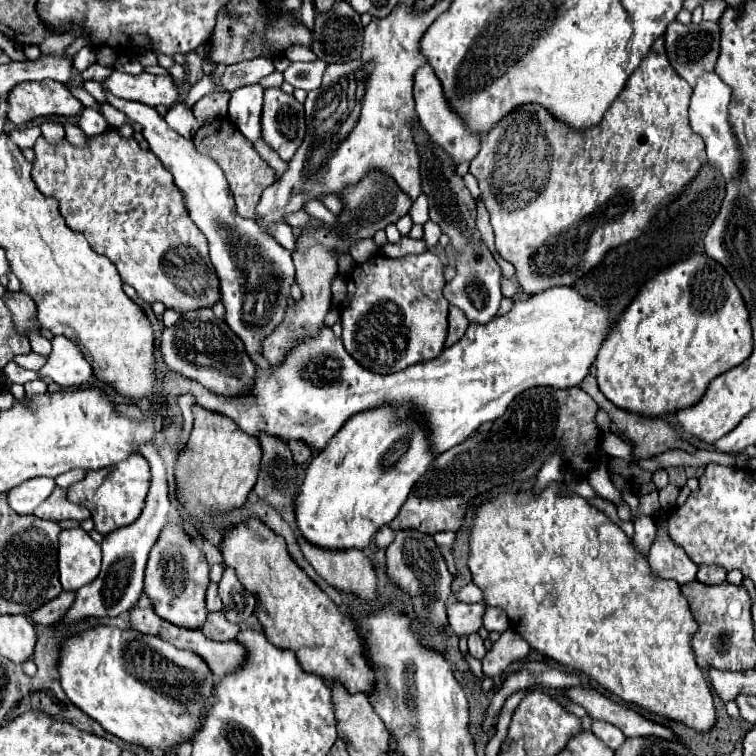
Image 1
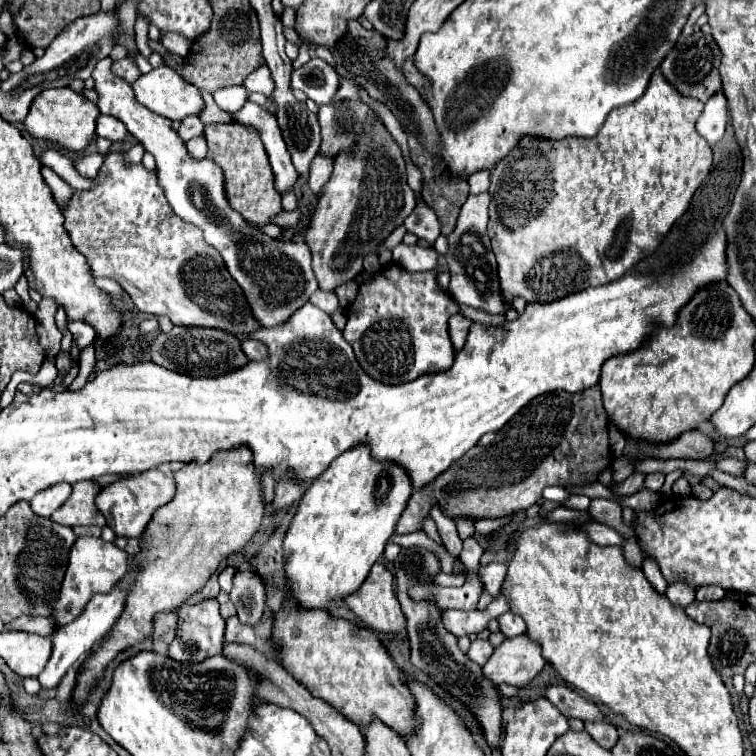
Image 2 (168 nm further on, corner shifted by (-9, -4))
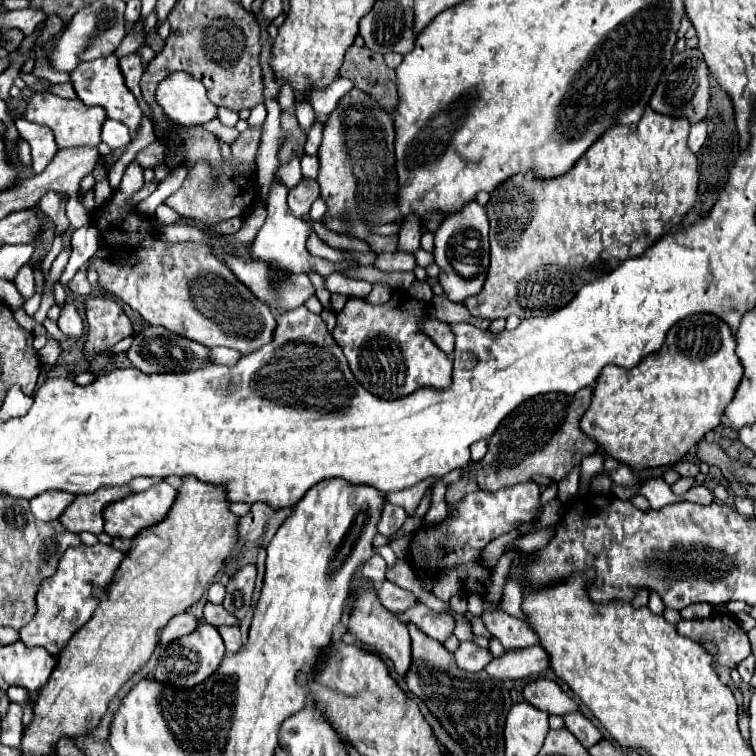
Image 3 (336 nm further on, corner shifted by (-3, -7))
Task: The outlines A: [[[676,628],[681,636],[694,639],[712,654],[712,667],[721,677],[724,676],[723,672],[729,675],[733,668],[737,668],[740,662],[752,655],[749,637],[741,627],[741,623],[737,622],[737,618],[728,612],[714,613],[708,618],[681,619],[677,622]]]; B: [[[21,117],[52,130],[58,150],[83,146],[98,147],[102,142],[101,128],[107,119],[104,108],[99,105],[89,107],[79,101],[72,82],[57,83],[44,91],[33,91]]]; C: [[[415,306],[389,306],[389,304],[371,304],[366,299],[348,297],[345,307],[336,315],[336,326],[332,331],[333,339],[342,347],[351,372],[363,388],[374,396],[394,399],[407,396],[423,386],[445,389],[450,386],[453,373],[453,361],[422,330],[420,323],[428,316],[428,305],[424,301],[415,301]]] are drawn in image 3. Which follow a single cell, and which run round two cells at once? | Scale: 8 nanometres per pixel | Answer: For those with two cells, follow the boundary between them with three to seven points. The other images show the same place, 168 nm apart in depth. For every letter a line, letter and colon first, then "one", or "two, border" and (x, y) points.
A: one
B: two, border (48, 88), (51, 92), (64, 97), (77, 98)
C: one

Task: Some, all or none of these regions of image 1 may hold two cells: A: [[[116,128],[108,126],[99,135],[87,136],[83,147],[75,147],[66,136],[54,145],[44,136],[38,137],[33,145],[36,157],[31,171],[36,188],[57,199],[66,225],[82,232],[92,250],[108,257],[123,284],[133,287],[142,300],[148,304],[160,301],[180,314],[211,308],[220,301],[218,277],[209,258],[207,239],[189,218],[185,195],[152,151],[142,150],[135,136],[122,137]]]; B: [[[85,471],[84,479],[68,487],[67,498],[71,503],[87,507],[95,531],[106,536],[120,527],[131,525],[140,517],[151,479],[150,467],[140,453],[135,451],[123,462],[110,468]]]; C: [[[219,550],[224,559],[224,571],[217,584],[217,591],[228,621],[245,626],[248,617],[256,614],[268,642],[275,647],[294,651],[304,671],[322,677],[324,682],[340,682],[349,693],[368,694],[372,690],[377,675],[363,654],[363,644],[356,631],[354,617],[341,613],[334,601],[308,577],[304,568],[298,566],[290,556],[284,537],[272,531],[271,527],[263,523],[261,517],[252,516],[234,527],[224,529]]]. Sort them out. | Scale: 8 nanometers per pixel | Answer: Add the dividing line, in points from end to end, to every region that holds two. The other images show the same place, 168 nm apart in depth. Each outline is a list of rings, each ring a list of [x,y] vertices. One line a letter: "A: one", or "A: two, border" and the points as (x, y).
A: one
B: one
C: two, border (224, 566), (229, 566), (233, 570), (239, 582), (253, 596), (255, 600), (255, 613)

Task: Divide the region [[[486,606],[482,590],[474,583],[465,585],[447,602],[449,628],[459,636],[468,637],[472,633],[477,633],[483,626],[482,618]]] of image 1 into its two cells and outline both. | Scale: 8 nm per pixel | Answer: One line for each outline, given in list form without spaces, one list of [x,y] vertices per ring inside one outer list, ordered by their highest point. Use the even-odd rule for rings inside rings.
[[[474,583],[462,587],[457,594],[453,595],[453,599],[469,604],[485,603],[484,593],[482,593],[482,590],[480,590],[477,585],[474,585]]]
[[[452,599],[447,602],[447,622],[449,628],[456,635],[468,637],[477,633],[483,626],[482,618],[487,604],[485,603],[464,603]]]

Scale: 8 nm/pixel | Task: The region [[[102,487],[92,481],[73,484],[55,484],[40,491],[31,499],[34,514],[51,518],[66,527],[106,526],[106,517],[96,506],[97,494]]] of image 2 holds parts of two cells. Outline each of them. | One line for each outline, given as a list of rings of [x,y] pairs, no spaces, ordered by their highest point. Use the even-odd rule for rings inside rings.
[[[92,481],[72,485],[72,493],[66,503],[51,514],[51,520],[66,527],[106,526],[106,517],[96,506],[97,494],[102,487]]]
[[[69,483],[55,484],[40,491],[31,499],[31,507],[34,514],[40,517],[51,518],[51,514],[61,505],[65,504],[71,496],[72,486]]]

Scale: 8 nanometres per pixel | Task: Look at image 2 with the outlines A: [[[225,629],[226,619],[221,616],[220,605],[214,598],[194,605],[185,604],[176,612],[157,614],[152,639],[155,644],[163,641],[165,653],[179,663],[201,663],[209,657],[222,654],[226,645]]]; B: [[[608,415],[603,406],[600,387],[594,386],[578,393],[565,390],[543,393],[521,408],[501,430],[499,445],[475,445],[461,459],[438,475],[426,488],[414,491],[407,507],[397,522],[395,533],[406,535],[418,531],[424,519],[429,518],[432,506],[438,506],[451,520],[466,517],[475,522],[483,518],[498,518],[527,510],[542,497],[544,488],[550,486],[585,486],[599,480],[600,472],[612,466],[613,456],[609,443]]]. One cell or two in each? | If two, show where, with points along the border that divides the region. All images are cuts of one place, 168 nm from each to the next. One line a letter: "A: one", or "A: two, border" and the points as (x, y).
A: two, border (176, 611), (176, 634), (166, 647)
B: one

